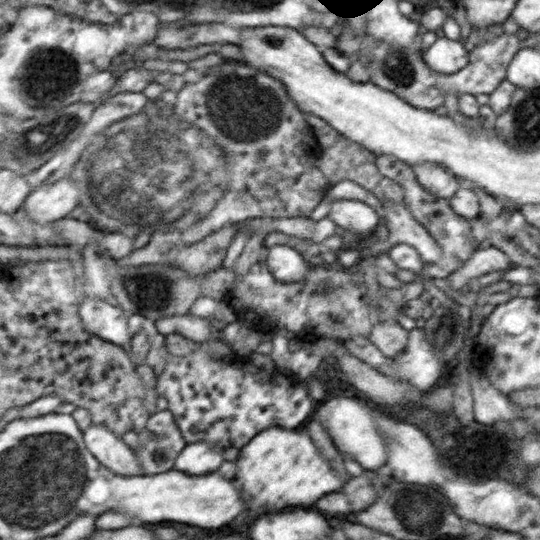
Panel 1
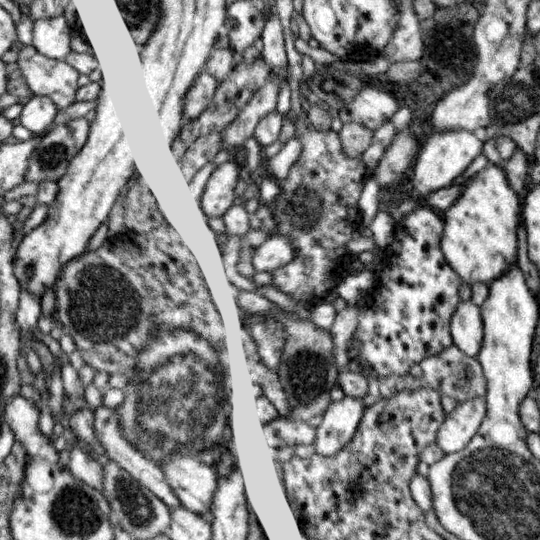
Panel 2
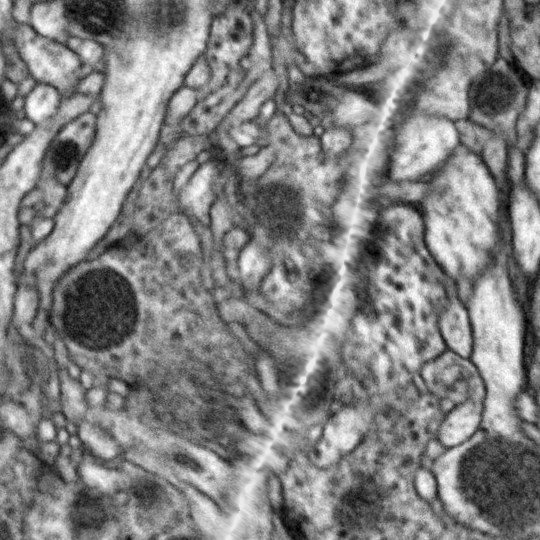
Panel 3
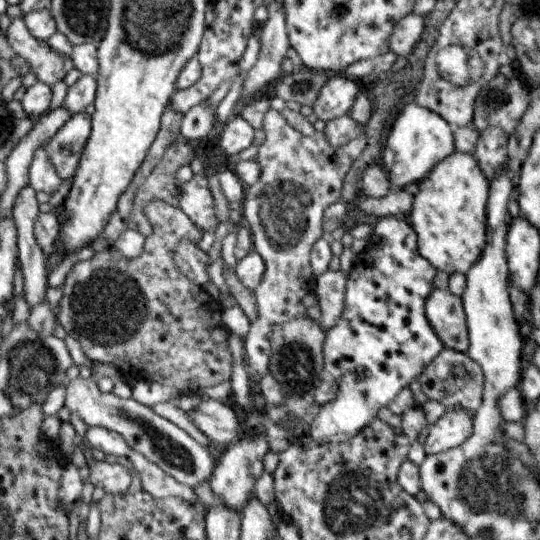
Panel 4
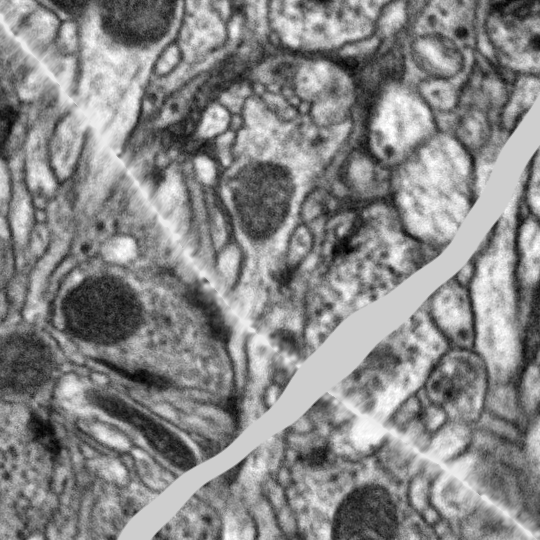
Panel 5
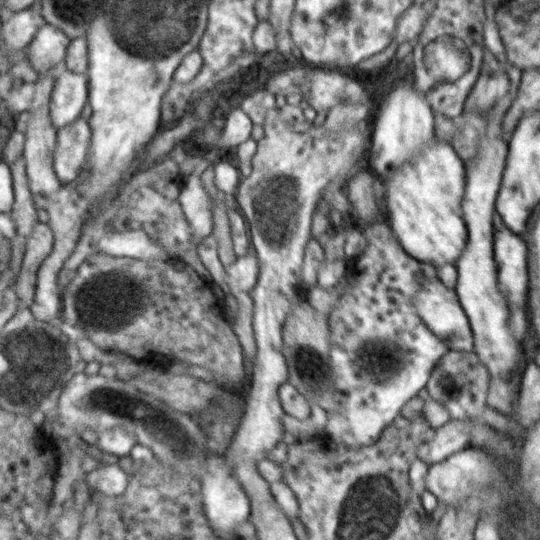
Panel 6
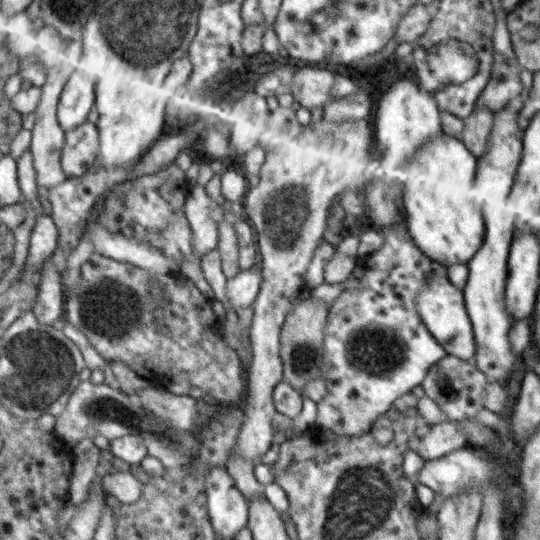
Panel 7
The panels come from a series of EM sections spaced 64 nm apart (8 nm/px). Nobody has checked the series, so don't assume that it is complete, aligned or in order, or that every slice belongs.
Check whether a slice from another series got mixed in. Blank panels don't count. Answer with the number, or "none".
none

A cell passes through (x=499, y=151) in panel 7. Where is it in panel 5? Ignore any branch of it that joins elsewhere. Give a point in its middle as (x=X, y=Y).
(x=494, y=290)

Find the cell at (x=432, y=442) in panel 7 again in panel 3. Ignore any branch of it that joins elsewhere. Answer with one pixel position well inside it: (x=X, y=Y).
(x=463, y=421)

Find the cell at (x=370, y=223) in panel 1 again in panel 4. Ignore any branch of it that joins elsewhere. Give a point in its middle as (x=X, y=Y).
(x=195, y=199)

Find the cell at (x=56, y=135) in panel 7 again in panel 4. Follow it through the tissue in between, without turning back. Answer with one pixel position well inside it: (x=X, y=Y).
(x=43, y=178)

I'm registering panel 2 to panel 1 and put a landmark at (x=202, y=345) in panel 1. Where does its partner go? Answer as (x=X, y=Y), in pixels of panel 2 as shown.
(x=360, y=320)

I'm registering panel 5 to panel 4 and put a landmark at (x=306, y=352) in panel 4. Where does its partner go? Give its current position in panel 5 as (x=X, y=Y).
(x=288, y=345)

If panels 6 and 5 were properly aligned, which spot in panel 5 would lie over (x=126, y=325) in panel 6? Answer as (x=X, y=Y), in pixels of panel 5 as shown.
(x=116, y=339)

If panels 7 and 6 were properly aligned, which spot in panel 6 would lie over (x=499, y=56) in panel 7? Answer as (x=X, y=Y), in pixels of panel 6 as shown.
(x=489, y=51)

